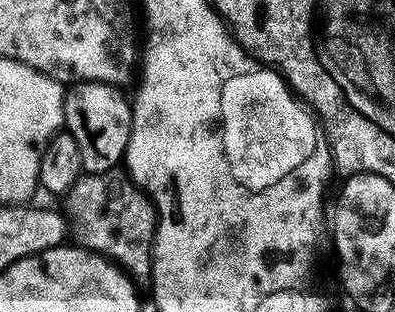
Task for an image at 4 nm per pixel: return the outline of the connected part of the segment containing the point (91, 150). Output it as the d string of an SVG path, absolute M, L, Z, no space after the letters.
M79 82L68 87L65 95L64 129L79 144L81 168L85 174L107 174L116 171L116 166L122 165L125 149L133 131L133 112L130 103L125 103L122 91L102 82Z

